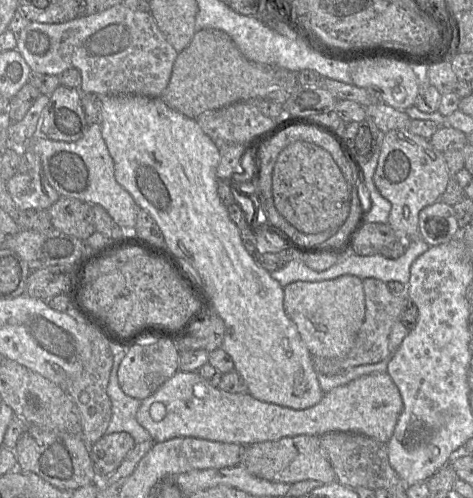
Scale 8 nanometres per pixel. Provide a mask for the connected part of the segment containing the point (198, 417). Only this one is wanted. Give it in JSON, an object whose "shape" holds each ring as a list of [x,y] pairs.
{"shape":[[[180,370],[141,401],[136,418],[154,442],[194,437],[240,445],[298,435],[320,437],[328,432],[360,433],[386,444],[403,409],[399,390],[387,372],[365,375],[338,386],[326,392],[319,403],[302,410],[263,402],[249,393],[228,393],[211,385],[197,371]]]}

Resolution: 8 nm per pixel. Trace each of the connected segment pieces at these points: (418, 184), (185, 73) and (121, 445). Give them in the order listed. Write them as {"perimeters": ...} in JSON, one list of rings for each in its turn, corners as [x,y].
{"perimeters":[[[[408,129],[384,133],[374,182],[382,196],[391,203],[387,223],[401,237],[419,237],[420,211],[441,199],[451,177],[444,153],[437,150],[430,139],[413,134]]],[[[204,29],[196,32],[190,44],[178,53],[169,84],[161,97],[174,110],[196,119],[206,111],[236,102],[262,99],[265,88],[270,85],[287,89],[290,97],[290,90],[296,84],[295,72],[250,61],[227,33],[217,29]]],[[[127,432],[105,434],[89,447],[97,479],[111,475],[136,445]]]]}

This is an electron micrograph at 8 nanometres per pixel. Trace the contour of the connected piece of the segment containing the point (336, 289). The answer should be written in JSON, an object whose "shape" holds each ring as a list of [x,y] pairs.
{"shape":[[[346,274],[331,280],[295,281],[284,287],[283,304],[312,356],[342,358],[353,347],[364,320],[363,280]]]}

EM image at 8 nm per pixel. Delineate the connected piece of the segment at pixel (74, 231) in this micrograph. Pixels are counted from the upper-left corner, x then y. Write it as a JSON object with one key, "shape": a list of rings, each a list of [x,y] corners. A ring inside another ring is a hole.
{"shape":[[[60,197],[48,209],[52,227],[74,236],[86,239],[96,229],[91,204],[76,198]]]}

